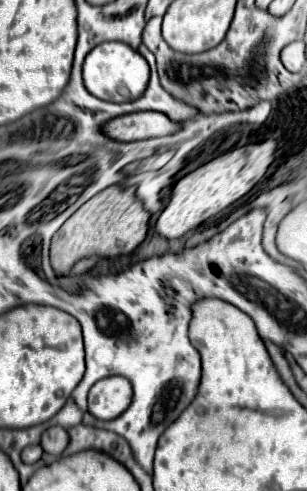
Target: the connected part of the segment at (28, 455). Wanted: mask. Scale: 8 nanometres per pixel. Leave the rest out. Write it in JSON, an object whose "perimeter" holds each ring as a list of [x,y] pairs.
{"perimeter":[[[26,446],[26,448],[22,450],[22,462],[26,462],[26,464],[38,462],[40,456],[42,456],[42,448],[40,448],[40,446]]]}

